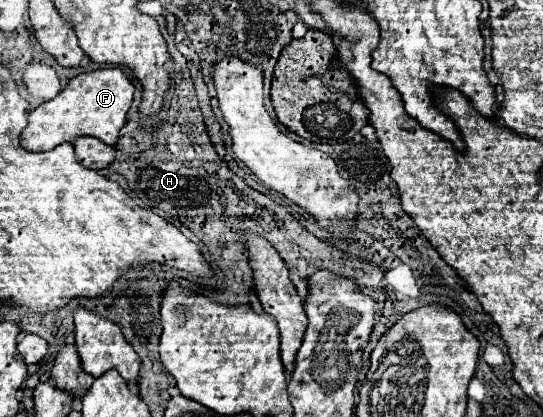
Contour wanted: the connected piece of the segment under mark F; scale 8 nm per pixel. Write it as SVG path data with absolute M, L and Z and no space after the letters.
M117 67L81 73L73 77L55 99L41 103L35 111L31 111L29 123L21 133L21 145L27 151L49 151L55 145L65 141L71 143L81 135L97 137L107 145L115 145L119 131L127 121L133 93L135 87L131 79Z

